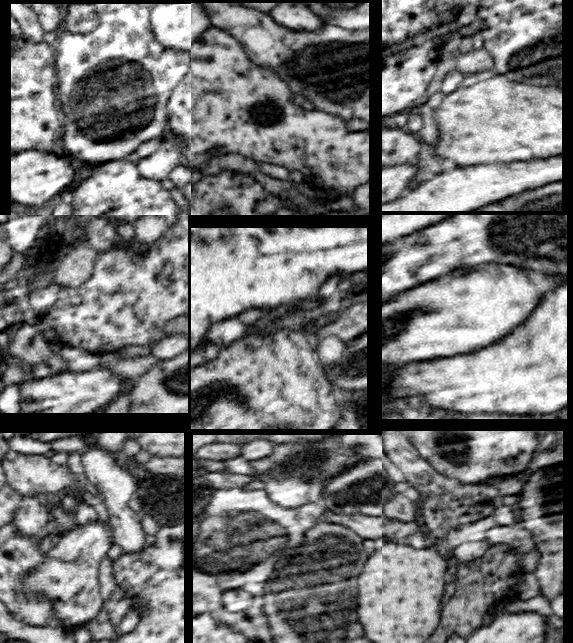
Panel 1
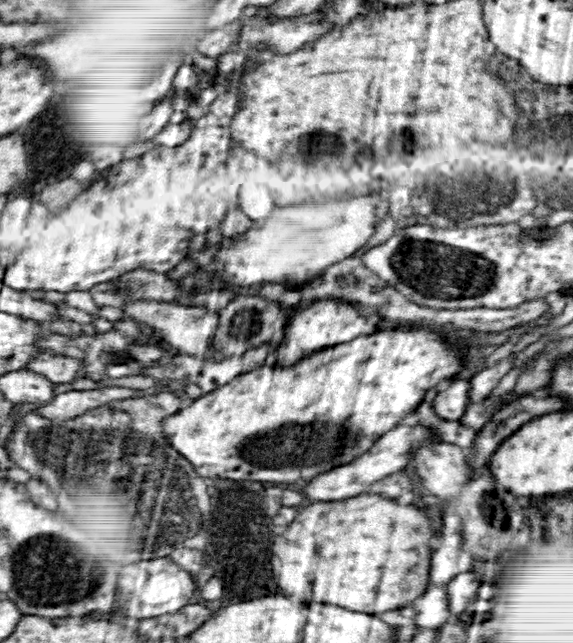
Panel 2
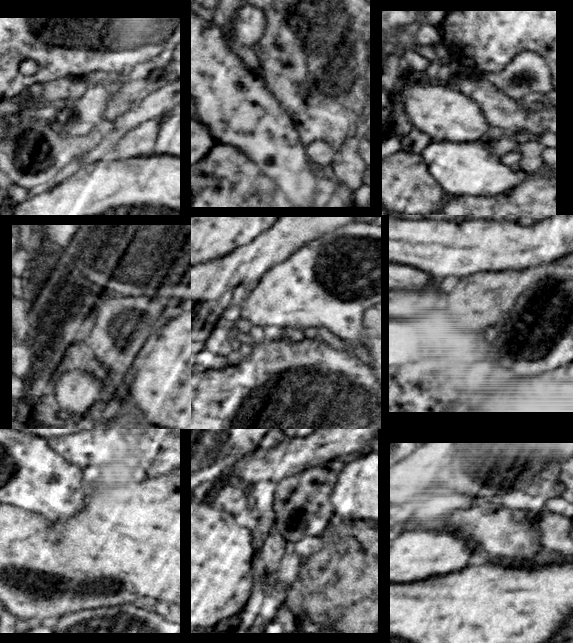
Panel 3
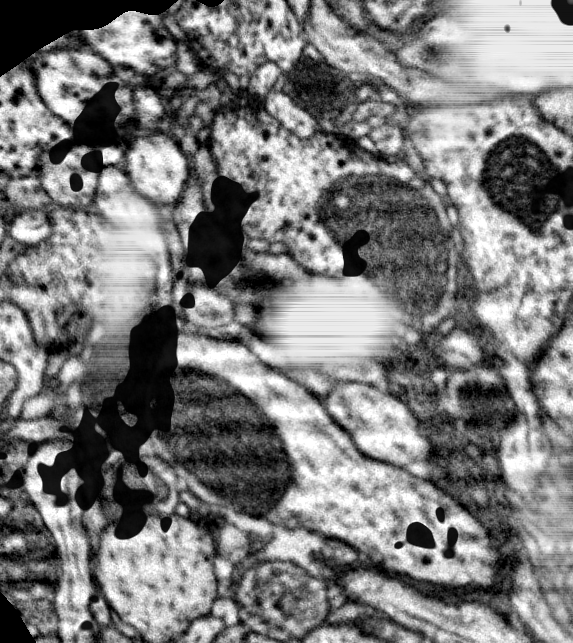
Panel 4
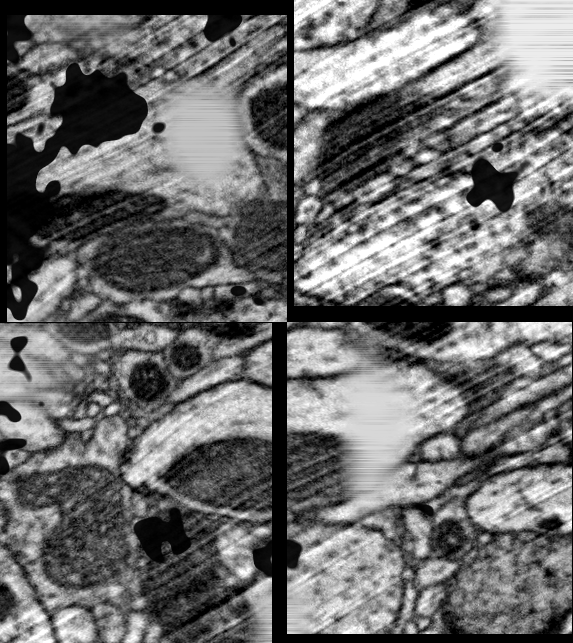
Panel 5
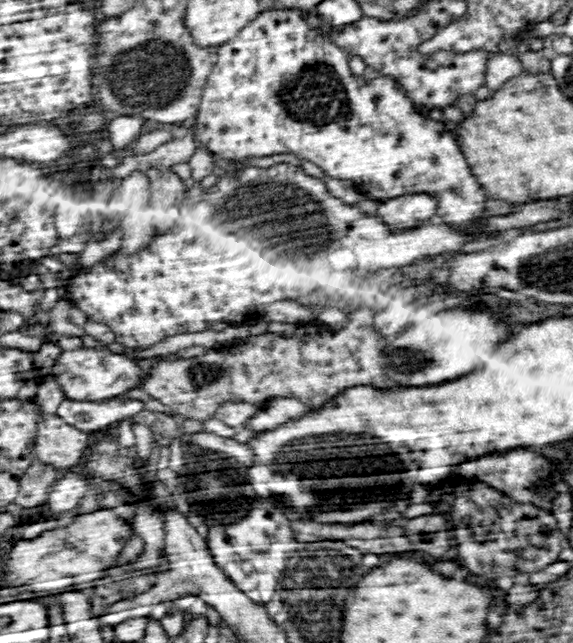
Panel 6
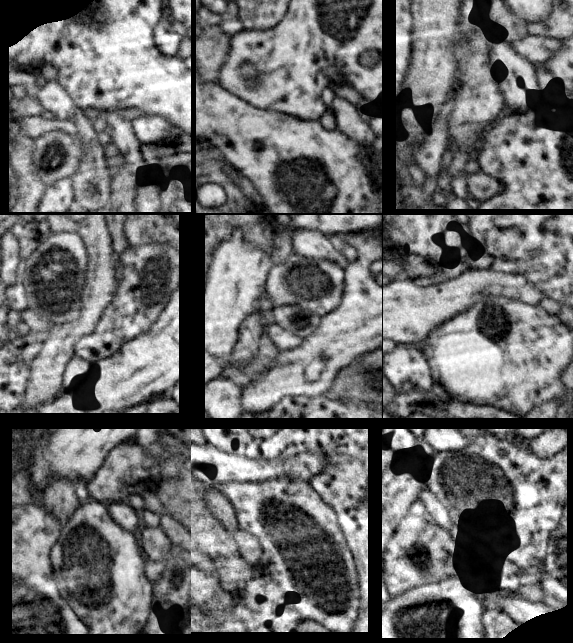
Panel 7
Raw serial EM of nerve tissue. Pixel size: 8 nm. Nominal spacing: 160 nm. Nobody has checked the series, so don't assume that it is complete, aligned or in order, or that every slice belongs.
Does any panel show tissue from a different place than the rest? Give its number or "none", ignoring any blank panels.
7

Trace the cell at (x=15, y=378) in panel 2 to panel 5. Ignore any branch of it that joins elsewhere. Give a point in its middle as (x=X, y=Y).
(x=27, y=425)

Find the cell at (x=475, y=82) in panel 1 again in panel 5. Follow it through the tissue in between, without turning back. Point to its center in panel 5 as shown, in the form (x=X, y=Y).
(x=143, y=156)

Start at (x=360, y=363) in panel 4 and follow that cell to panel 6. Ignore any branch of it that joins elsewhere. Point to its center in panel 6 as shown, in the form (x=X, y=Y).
(x=395, y=320)

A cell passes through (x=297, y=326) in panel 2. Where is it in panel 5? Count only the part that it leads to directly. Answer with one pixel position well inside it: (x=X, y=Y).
(x=311, y=352)

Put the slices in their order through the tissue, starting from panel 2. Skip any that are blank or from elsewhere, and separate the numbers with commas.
2, 5, 3, 4, 6, 1

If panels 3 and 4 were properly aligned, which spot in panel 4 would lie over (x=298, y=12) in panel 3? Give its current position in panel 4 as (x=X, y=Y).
(x=64, y=252)

